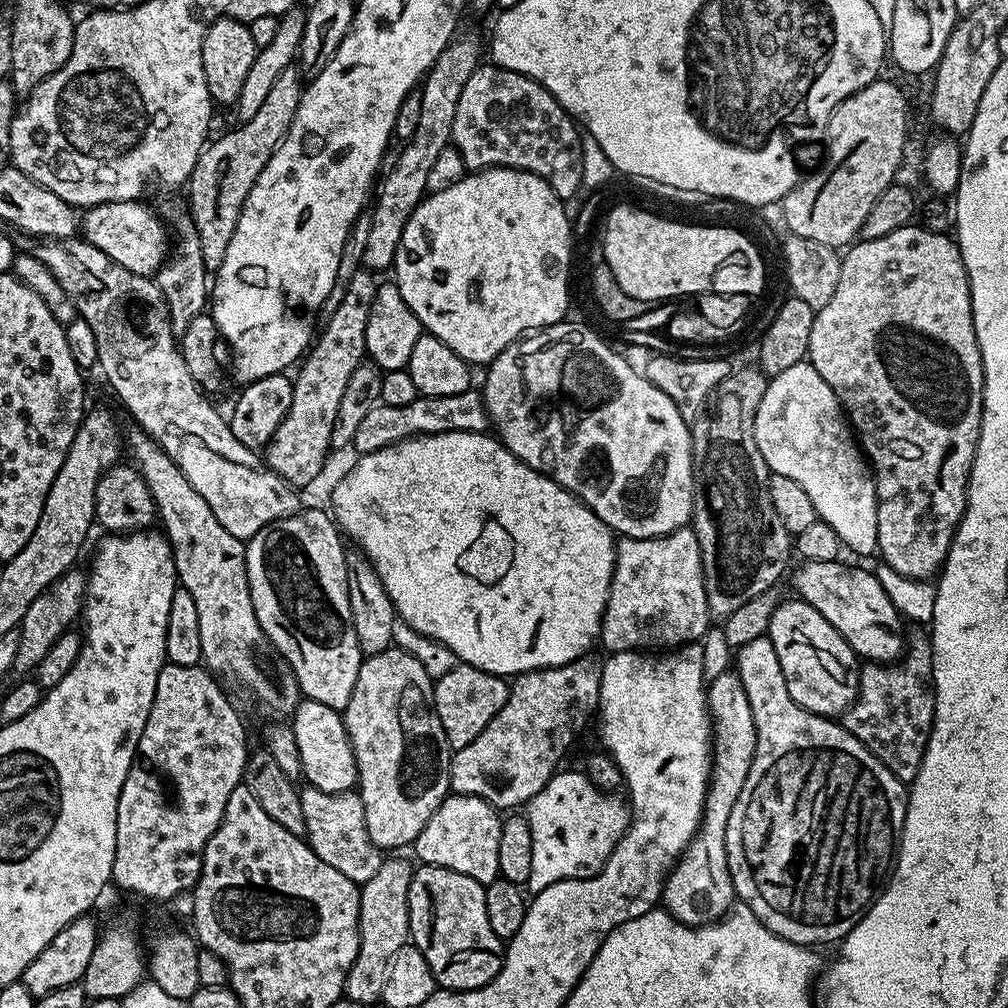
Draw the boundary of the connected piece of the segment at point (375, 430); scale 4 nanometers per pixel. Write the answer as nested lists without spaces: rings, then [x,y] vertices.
[[[469,390],[462,394],[446,394],[445,396],[417,395],[410,406],[386,406],[375,404],[362,418],[358,430],[354,430],[351,451],[365,456],[374,450],[382,450],[399,440],[409,440],[412,436],[429,436],[443,432],[488,432],[490,421],[484,405],[484,397],[479,391]]]

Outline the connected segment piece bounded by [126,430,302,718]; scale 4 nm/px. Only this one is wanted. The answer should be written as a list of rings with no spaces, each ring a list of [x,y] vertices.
[[[134,430],[130,434],[127,433],[126,448],[127,451],[132,451],[132,457],[130,457],[131,463],[134,465],[136,471],[139,472],[140,477],[146,482],[146,486],[154,498],[159,523],[161,525],[164,523],[162,532],[168,538],[168,545],[172,547],[172,557],[176,563],[176,579],[179,587],[185,588],[188,591],[190,598],[194,598],[194,606],[198,609],[198,630],[202,634],[203,663],[206,665],[208,671],[219,677],[225,685],[233,684],[234,687],[241,688],[244,692],[249,692],[262,707],[269,708],[272,712],[277,712],[280,715],[277,717],[291,717],[302,699],[300,683],[294,674],[294,670],[290,670],[286,658],[282,658],[282,654],[272,645],[270,638],[262,630],[262,626],[258,626],[258,614],[254,614],[254,602],[250,598],[250,582],[246,574],[246,558],[244,557],[245,541],[234,538],[234,534],[230,534],[230,530],[226,530],[226,526],[222,526],[222,522],[218,522],[218,518],[214,518],[214,510],[210,510],[210,502],[206,502],[206,498],[202,498],[202,494],[198,494],[198,490],[194,490],[194,486],[190,486],[190,482],[186,482],[186,474],[182,474],[182,470],[178,470],[176,463],[156,445],[156,441],[152,437],[145,434],[144,431]]]

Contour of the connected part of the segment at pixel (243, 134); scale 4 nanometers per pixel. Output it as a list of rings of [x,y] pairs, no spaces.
[[[299,67],[282,70],[266,102],[262,102],[262,107],[254,113],[254,118],[237,123],[237,128],[230,129],[225,136],[220,136],[217,140],[215,137],[201,152],[192,177],[186,185],[189,204],[187,207],[202,246],[202,262],[209,273],[215,274],[222,266],[222,258],[226,258],[230,238],[234,238],[242,206],[254,182],[258,182],[258,174],[262,174],[266,162],[270,162],[274,150],[288,132],[290,122],[294,122],[301,91],[302,77]]]

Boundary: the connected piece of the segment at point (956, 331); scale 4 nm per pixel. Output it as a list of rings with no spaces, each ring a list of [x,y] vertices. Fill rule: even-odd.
[[[915,223],[894,230],[894,234],[886,234],[886,238],[857,239],[843,253],[838,274],[838,290],[834,290],[830,302],[826,302],[826,306],[822,306],[816,312],[814,326],[810,330],[810,346],[806,360],[814,366],[814,370],[818,370],[818,374],[822,374],[822,378],[826,378],[826,386],[834,390],[874,473],[878,510],[876,547],[878,556],[881,556],[879,559],[906,578],[931,581],[944,567],[944,560],[948,557],[956,527],[960,525],[960,519],[964,517],[964,507],[968,505],[968,475],[978,446],[984,405],[982,354],[978,350],[978,338],[974,334],[970,282],[966,266],[962,262],[959,244],[951,235],[933,232],[932,229],[917,226]]]

